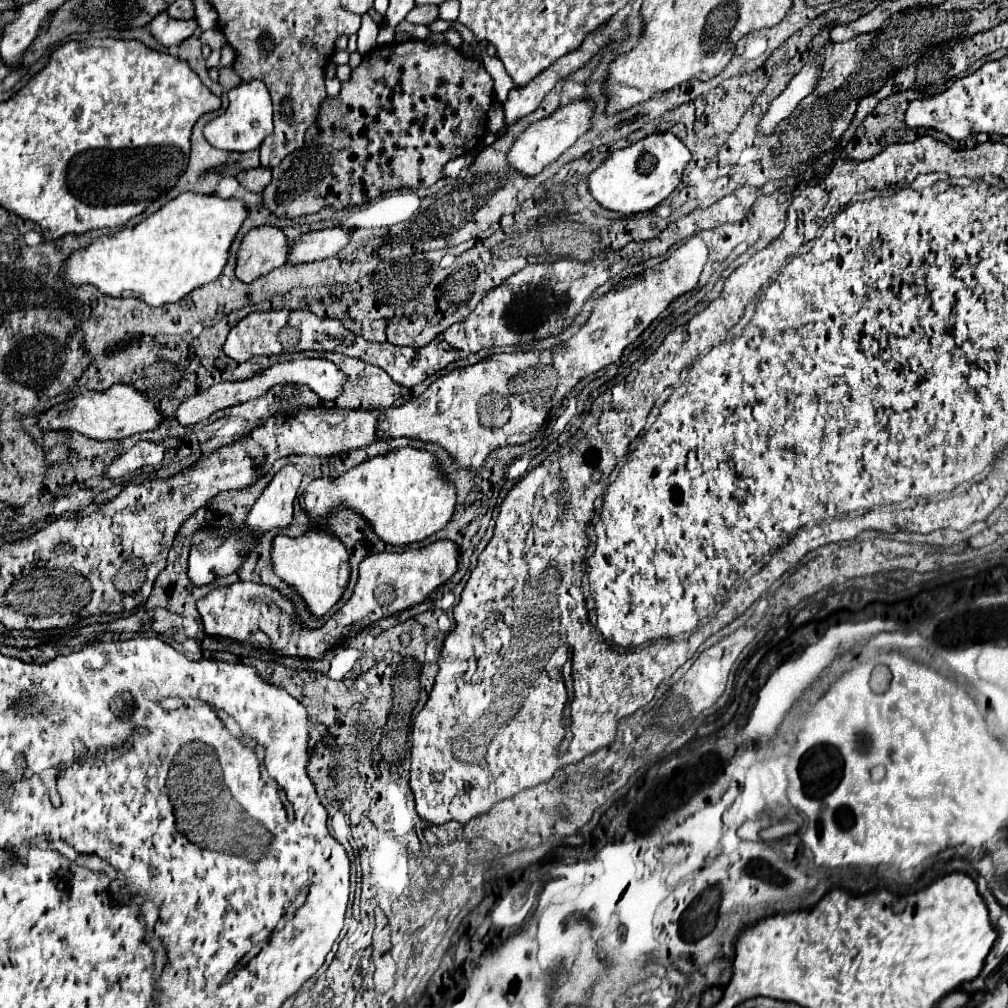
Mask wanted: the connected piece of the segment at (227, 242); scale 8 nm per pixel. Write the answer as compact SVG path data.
M183 192L175 200L167 202L155 214L147 216L133 228L123 228L113 236L101 236L89 248L75 252L65 266L67 282L79 284L93 284L101 292L127 298L135 296L145 300L149 306L163 306L169 302L179 302L183 296L193 292L195 288L213 282L225 268L229 258L229 248L245 222L249 208L243 200L237 198L219 198L215 194L197 194L197 192Z

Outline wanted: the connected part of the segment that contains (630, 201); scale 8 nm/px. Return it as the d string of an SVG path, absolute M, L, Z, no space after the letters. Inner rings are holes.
M651 134L623 150L609 154L609 158L589 174L589 192L605 210L619 214L645 212L663 202L677 188L689 160L691 152L675 134Z

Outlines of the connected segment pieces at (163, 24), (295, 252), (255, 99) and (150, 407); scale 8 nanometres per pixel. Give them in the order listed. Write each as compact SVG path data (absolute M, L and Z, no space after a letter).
M161 12L157 14L157 18L153 18L153 22L149 24L149 30L163 46L169 48L193 36L193 32L197 30L197 20L195 18L177 20L177 18L171 18L167 12Z
M335 226L325 230L315 230L293 242L289 262L315 262L335 256L341 248L351 242L351 228Z
M253 80L253 82L243 82L235 86L229 92L229 106L225 114L217 116L205 126L205 138L211 146L221 148L221 150L235 150L235 152L249 152L261 146L265 136L273 132L273 110L271 110L271 96L267 92L265 82Z
M115 384L105 392L85 392L63 404L53 406L51 410L39 416L39 426L47 430L75 430L87 438L95 440L113 440L125 438L137 432L155 430L163 422L163 414L157 406L139 390L129 384Z

